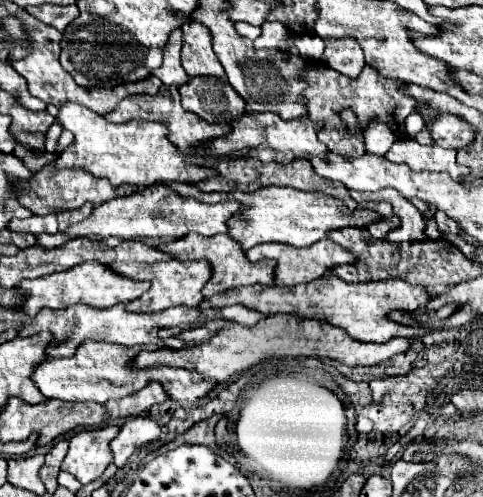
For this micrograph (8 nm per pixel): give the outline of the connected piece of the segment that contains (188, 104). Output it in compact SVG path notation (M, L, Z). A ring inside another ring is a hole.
M190 78L180 86L182 106L208 122L234 122L246 112L246 102L220 78Z

